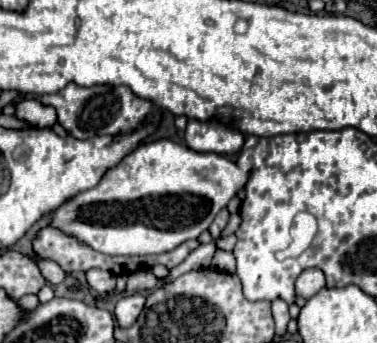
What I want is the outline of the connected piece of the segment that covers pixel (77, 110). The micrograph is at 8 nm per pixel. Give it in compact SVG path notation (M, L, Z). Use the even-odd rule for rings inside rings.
M68 84L60 92L44 94L42 104L54 106L58 112L58 124L64 126L64 130L80 140L92 138L92 136L106 136L106 134L118 134L118 132L130 132L138 128L138 124L146 118L146 114L152 110L152 102L136 96L128 86L90 86L82 88L78 84Z

